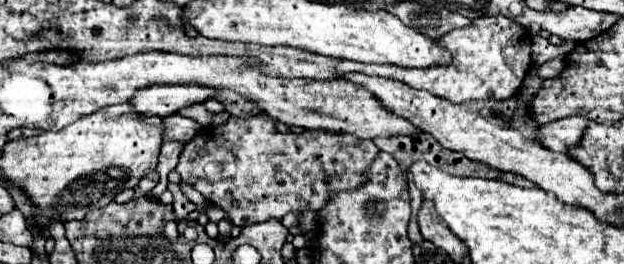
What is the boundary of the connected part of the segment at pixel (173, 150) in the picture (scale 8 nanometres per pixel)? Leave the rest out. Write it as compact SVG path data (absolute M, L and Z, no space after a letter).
M167 141L161 145L156 171L160 176L158 183L148 194L150 198L159 199L167 189L168 175L173 171L178 163L183 145L177 141Z

